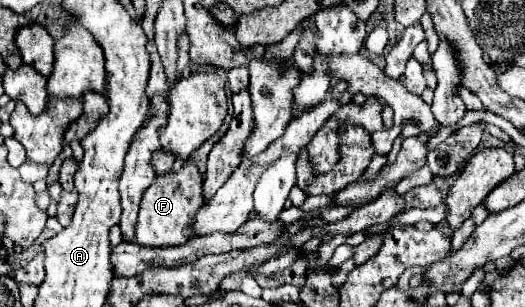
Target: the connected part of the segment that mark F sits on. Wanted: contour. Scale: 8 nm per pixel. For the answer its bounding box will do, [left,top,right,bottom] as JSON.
[135,163,205,247]

